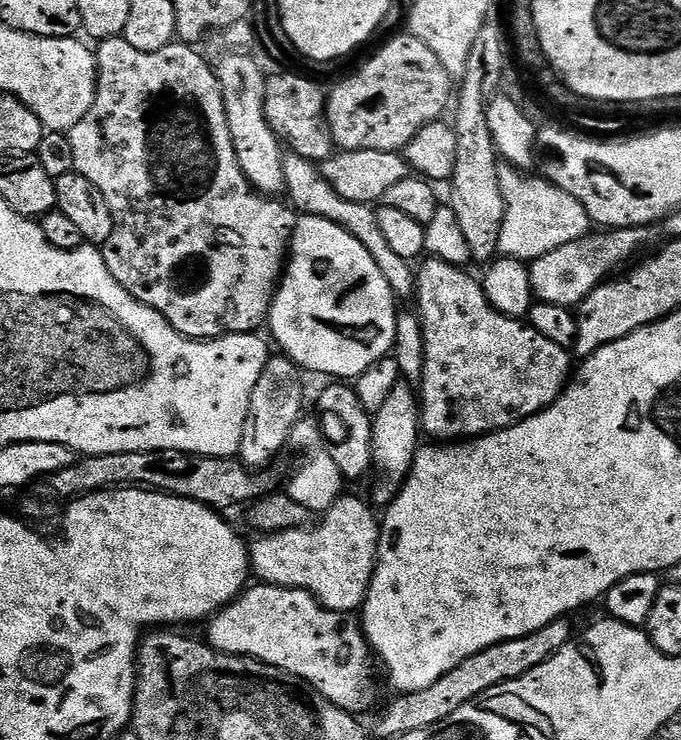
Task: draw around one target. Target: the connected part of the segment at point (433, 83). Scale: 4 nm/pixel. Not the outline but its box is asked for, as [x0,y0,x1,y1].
[327,34,454,152]

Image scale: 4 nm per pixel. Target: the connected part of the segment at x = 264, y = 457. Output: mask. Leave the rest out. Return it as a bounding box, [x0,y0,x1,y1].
[238,354,306,470]

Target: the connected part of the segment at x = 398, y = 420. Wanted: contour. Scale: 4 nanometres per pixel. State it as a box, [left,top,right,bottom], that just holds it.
[372,379,422,506]

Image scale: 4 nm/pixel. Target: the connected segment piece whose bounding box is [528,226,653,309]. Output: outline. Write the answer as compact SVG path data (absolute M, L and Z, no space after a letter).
M648 226L596 230L578 242L566 242L566 246L550 250L550 254L535 257L528 269L533 297L539 302L550 302L554 306L575 309L598 285L603 284L618 270L615 268L624 263L627 265L627 260L643 244L651 242L652 231Z

